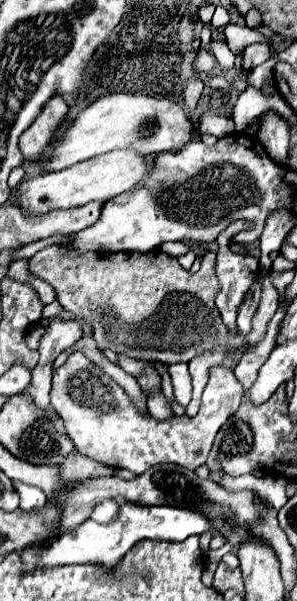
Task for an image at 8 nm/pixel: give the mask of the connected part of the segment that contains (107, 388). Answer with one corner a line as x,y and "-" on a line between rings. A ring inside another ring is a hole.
82,352
70,354
70,358
54,370
52,378
52,406
64,420
64,428
74,446
106,466
126,468
134,474
144,474
154,464
168,462
190,470
202,466
216,432
238,410
242,392
242,384
232,370
212,368
200,412
194,418
174,416
166,422
156,422
152,416
142,416
124,390

